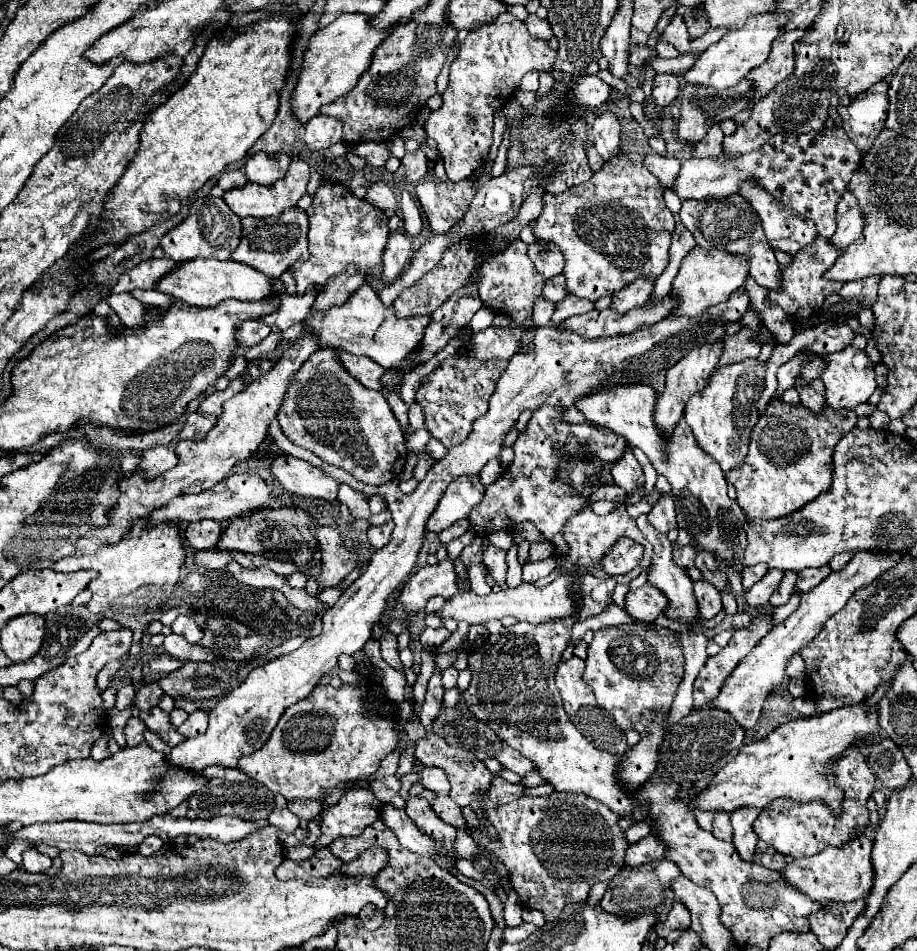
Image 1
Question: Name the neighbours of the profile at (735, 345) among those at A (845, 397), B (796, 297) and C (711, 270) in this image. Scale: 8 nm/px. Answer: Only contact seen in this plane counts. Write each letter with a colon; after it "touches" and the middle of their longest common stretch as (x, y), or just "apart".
A: apart
B: apart
C: apart

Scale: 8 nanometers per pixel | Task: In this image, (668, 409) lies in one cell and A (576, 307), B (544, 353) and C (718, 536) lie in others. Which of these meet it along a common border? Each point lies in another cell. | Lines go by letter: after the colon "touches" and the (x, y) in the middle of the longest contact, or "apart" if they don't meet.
A: apart
B: touches (683, 357)
C: touches (654, 424)

